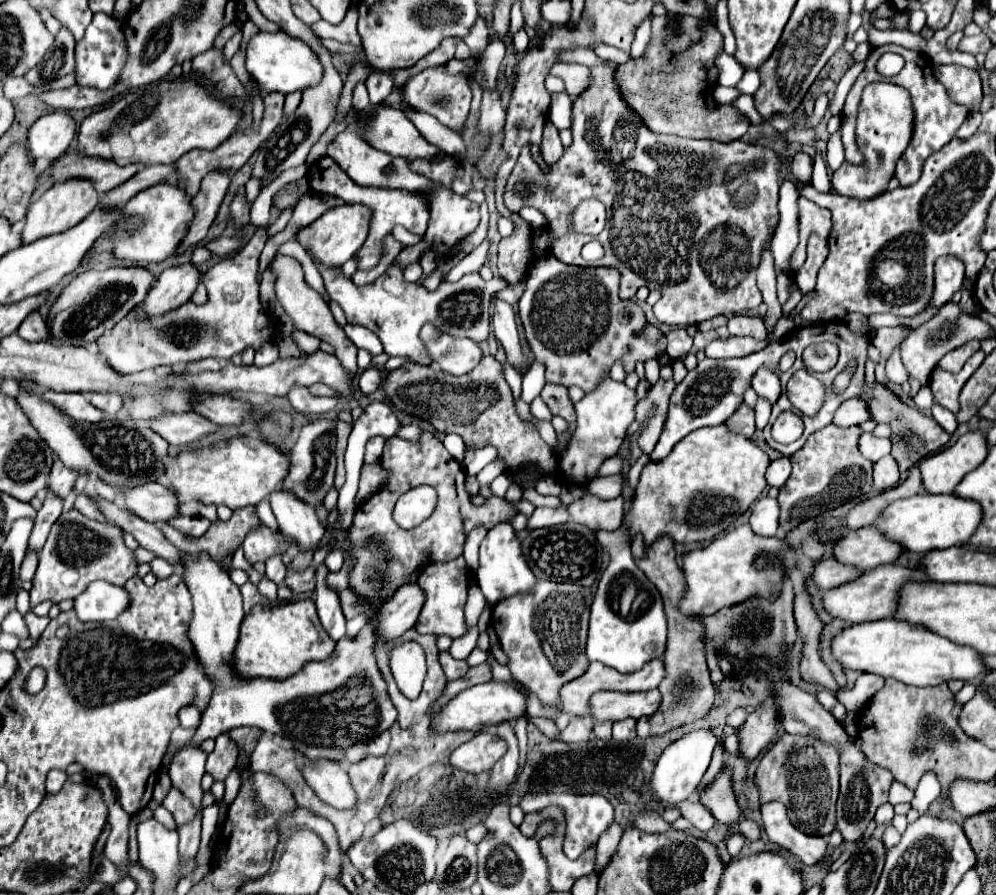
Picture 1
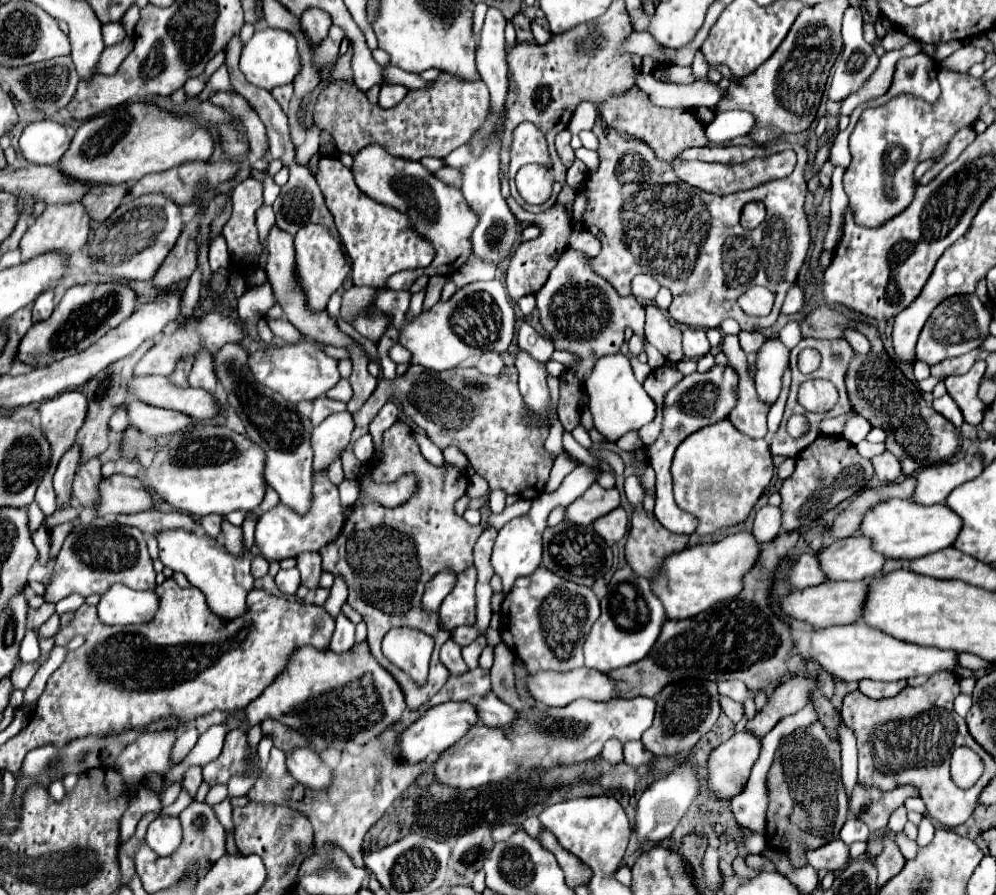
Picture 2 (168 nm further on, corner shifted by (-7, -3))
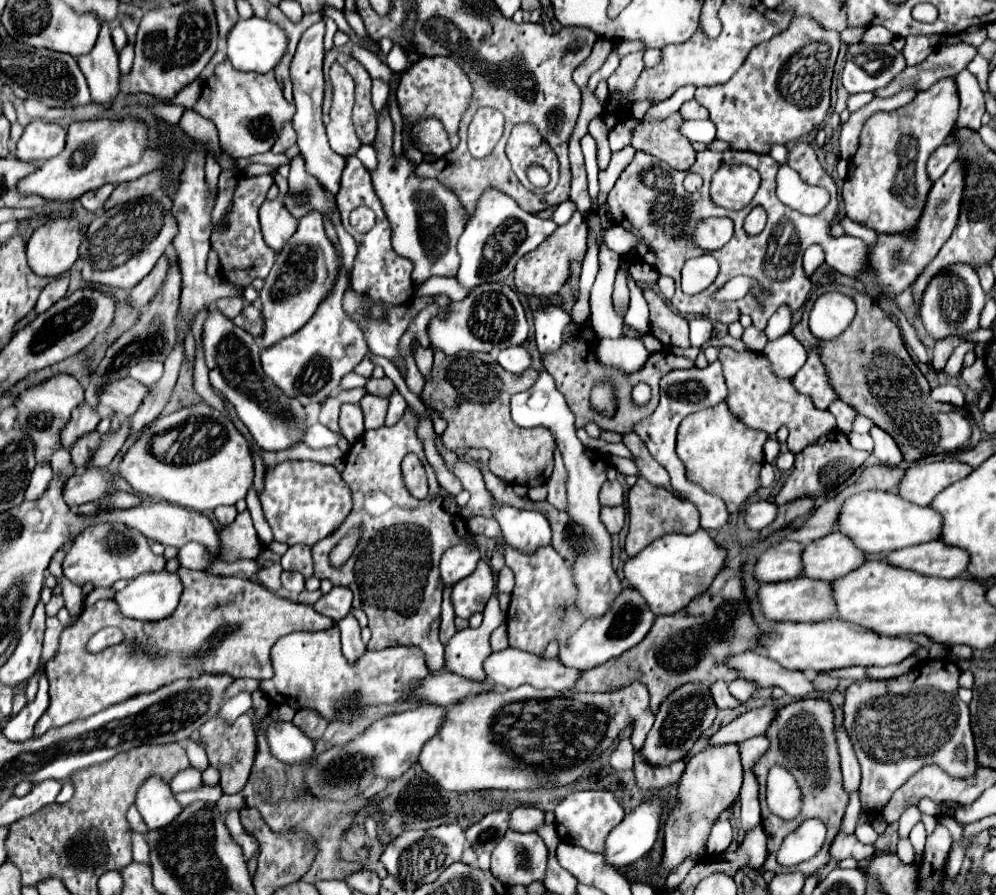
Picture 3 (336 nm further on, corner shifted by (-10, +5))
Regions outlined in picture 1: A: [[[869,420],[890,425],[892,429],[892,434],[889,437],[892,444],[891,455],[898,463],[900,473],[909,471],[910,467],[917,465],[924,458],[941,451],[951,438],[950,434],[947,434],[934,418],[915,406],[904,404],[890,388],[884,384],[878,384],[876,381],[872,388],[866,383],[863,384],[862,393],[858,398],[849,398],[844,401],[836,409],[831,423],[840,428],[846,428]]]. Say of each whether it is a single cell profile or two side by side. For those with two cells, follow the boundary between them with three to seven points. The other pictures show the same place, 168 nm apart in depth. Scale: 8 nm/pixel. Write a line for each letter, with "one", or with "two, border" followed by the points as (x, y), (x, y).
A: two, border (859, 396), (868, 408), (871, 419)

